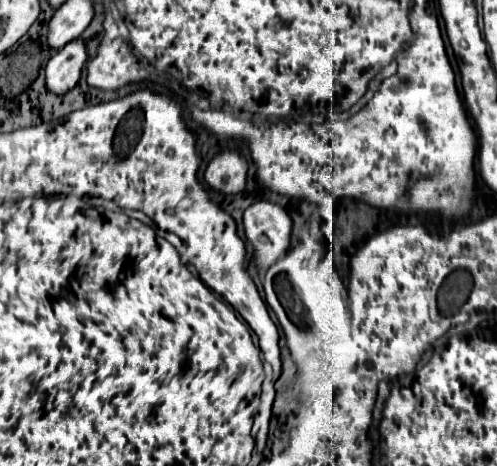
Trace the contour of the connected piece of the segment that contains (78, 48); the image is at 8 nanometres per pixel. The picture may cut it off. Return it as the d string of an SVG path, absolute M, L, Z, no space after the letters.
M82 38L68 42L46 64L46 88L56 94L66 94L72 90L82 76L86 60L86 42Z

